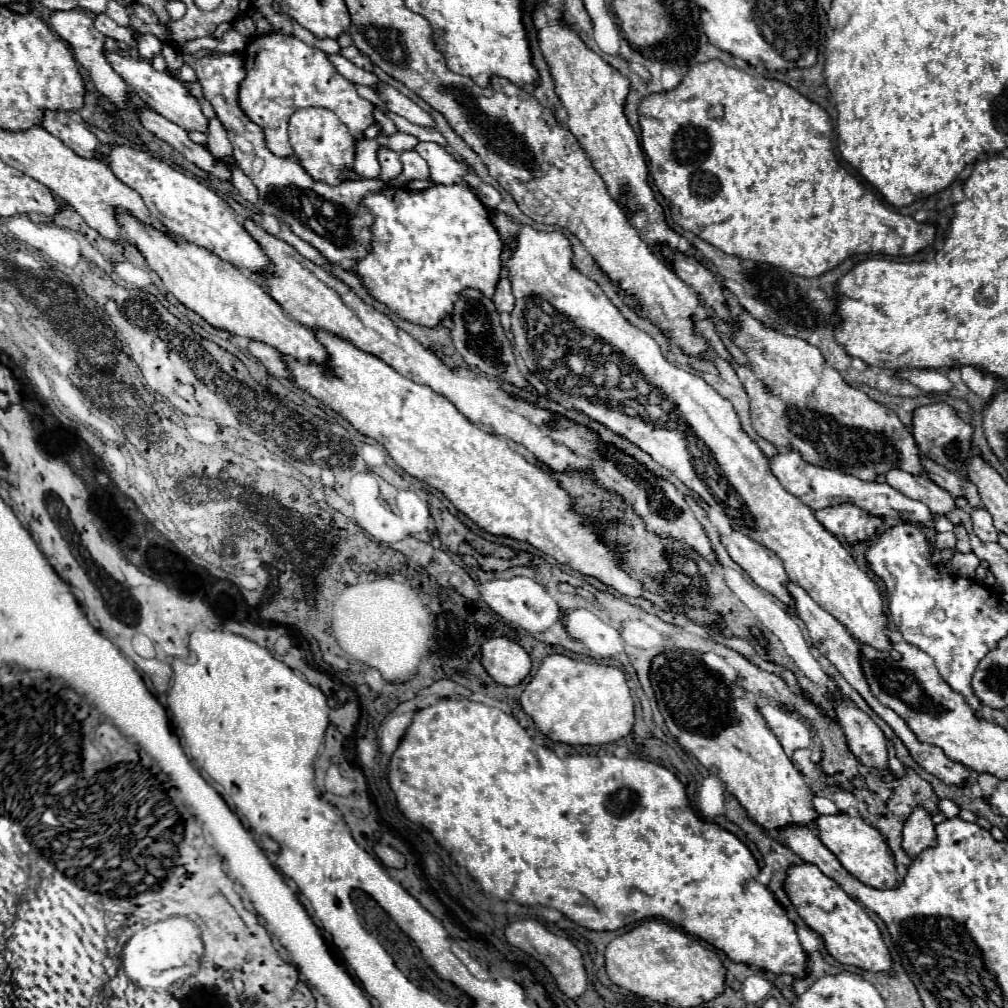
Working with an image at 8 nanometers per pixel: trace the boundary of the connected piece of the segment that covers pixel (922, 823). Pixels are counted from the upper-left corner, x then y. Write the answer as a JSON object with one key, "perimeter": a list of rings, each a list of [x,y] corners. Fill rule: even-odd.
{"perimeter":[[[915,807],[903,827],[903,849],[907,855],[917,857],[927,847],[935,847],[935,823],[923,807]]]}

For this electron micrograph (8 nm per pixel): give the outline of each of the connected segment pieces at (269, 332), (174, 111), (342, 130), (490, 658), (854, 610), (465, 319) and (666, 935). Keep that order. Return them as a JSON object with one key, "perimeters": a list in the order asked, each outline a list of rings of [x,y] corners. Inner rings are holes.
{"perimeters":[[[[117,213],[119,223],[125,229],[125,239],[145,255],[149,267],[161,277],[163,285],[169,293],[173,293],[187,309],[199,313],[209,325],[215,329],[227,331],[231,335],[245,337],[249,341],[259,341],[269,347],[275,347],[281,355],[289,355],[299,359],[301,363],[329,365],[327,349],[315,339],[315,333],[291,319],[275,299],[267,293],[265,287],[259,285],[251,275],[235,269],[231,263],[219,259],[217,255],[181,241],[177,237],[165,237],[157,229],[143,225],[135,217],[127,213]]],[[[105,51],[111,67],[127,81],[127,85],[153,109],[157,111],[159,115],[163,115],[165,119],[171,119],[173,123],[177,123],[179,127],[183,127],[185,131],[203,131],[207,133],[209,131],[209,119],[203,115],[201,107],[199,107],[199,101],[195,95],[191,95],[191,91],[181,83],[177,81],[175,77],[167,75],[167,73],[159,73],[151,67],[151,61],[143,59],[143,61],[135,61],[131,57],[125,57],[125,55],[119,55],[119,53],[111,53],[111,51]]],[[[305,107],[293,113],[289,121],[289,143],[303,165],[303,169],[317,181],[325,181],[329,185],[341,183],[339,179],[339,167],[347,165],[353,167],[353,155],[355,155],[355,139],[349,135],[347,127],[339,121],[339,117],[321,107]]],[[[495,637],[483,643],[481,665],[499,685],[517,685],[531,671],[531,659],[525,649],[507,637]]],[[[491,211],[491,221],[505,243],[501,259],[503,265],[509,267],[509,281],[515,295],[511,329],[515,333],[515,347],[525,365],[537,371],[533,347],[527,341],[525,307],[531,299],[545,299],[581,333],[599,337],[601,341],[621,351],[623,357],[635,363],[649,381],[647,397],[633,399],[631,407],[609,407],[587,397],[573,397],[559,389],[555,393],[555,399],[567,407],[579,409],[597,423],[603,423],[613,433],[623,435],[631,443],[639,445],[643,453],[649,453],[651,459],[675,473],[675,477],[699,497],[703,497],[707,505],[721,505],[725,515],[733,521],[733,529],[749,535],[753,541],[777,553],[785,565],[789,579],[801,585],[817,605],[841,621],[855,639],[879,651],[889,651],[895,659],[899,659],[899,653],[893,651],[891,641],[883,631],[887,617],[883,615],[883,599],[879,587],[869,579],[865,571],[857,567],[851,553],[837,541],[837,537],[831,535],[815,519],[813,511],[781,487],[769,469],[769,459],[741,429],[733,405],[701,377],[669,363],[659,345],[645,331],[633,327],[605,297],[595,281],[583,277],[573,267],[571,243],[563,233],[543,233],[531,227],[517,227],[517,223],[513,223],[501,211]],[[513,235],[517,237],[519,245],[515,253],[509,253],[507,243]],[[711,403],[715,403],[715,409],[691,409],[693,405]]],[[[465,289],[461,293],[461,299],[455,303],[451,335],[453,335],[453,343],[455,343],[457,351],[463,355],[467,365],[481,369],[489,377],[495,377],[495,379],[499,377],[499,379],[511,381],[511,383],[515,383],[519,387],[533,389],[529,385],[529,381],[523,377],[521,369],[519,369],[517,357],[513,355],[513,347],[505,337],[505,331],[503,331],[503,327],[499,323],[499,313],[497,313],[493,301],[483,297],[479,291]]],[[[649,919],[629,933],[615,937],[607,945],[605,961],[607,975],[615,985],[641,997],[649,997],[661,1005],[695,1007],[725,991],[727,969],[719,955],[659,919]]]]}

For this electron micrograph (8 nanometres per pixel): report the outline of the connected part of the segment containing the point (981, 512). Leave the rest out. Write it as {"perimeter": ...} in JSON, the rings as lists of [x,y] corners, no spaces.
{"perimeter":[[[971,507],[969,515],[971,515],[971,523],[973,523],[973,533],[979,539],[983,539],[983,541],[997,541],[995,527],[993,527],[993,521],[991,521],[991,515],[989,515],[987,509]]]}

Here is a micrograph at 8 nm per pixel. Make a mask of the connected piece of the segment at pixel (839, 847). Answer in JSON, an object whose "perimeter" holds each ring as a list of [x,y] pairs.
{"perimeter":[[[839,813],[839,815],[821,815],[815,821],[817,829],[819,829],[819,839],[823,841],[823,845],[839,859],[839,863],[861,883],[875,887],[875,889],[893,889],[897,885],[895,879],[895,861],[893,861],[893,853],[887,845],[887,839],[883,839],[883,835],[867,825],[861,817],[857,815],[847,815],[847,813]]]}

